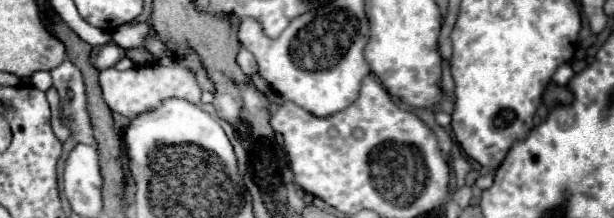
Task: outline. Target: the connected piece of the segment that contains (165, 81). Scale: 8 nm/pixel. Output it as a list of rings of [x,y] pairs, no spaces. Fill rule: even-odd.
[[[188,53],[186,57],[178,59],[176,67],[162,67],[158,63],[150,63],[144,67],[132,67],[128,71],[116,71],[116,69],[106,69],[100,73],[100,85],[104,91],[104,101],[108,103],[108,107],[124,117],[138,117],[140,113],[146,113],[150,109],[160,107],[166,99],[178,97],[178,99],[186,99],[190,103],[200,105],[200,87],[194,81],[190,67],[194,65],[194,61],[198,61],[198,57],[194,53]]]

